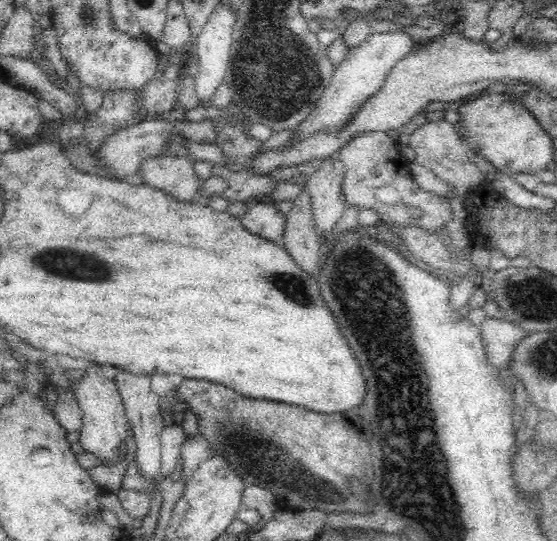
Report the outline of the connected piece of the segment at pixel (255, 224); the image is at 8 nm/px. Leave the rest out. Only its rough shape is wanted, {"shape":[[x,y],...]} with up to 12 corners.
{"shape":[[250,202],[247,231],[280,243],[286,215],[274,204]]}

